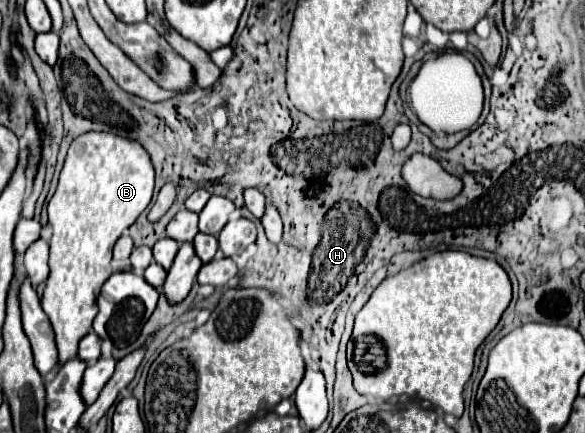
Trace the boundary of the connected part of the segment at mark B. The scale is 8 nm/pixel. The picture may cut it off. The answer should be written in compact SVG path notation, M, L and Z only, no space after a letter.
M93 132L71 142L57 190L47 206L53 228L51 270L41 296L41 308L55 332L59 366L77 356L79 340L91 330L97 314L97 294L113 274L111 250L123 230L151 202L153 182L155 170L149 154L133 140Z

